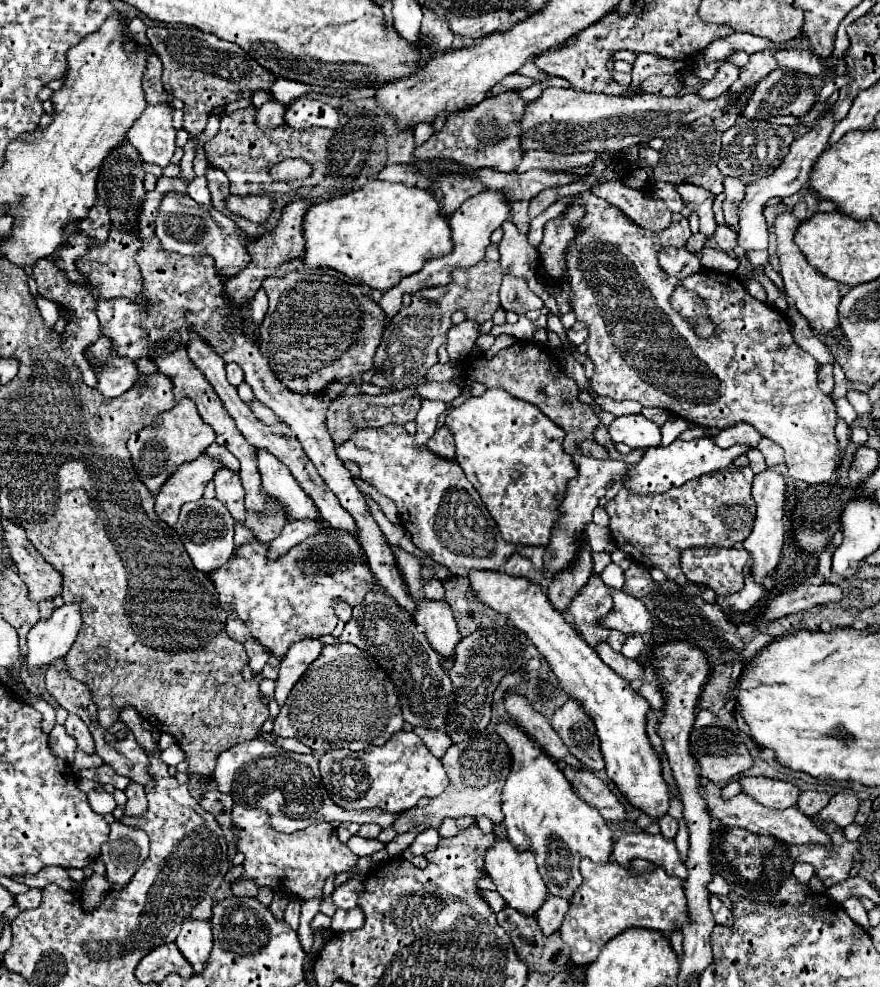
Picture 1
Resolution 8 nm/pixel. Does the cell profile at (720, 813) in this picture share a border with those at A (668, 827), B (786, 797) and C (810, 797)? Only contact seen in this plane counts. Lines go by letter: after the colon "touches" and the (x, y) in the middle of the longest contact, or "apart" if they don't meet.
A: apart
B: touches (764, 805)
C: touches (802, 812)

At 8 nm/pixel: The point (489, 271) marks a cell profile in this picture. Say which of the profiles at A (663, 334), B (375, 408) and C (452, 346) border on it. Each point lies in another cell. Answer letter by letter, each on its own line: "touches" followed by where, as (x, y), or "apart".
A: apart
B: touches (409, 384)
C: touches (446, 334)

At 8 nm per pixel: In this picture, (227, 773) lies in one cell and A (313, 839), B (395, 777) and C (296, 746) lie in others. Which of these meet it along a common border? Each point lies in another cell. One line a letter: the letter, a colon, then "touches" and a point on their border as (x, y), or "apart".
A: touches (273, 826)
B: touches (359, 808)
C: touches (289, 750)

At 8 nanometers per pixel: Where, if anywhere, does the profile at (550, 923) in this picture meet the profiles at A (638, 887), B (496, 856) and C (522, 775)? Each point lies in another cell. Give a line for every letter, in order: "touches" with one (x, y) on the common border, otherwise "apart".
A: touches (564, 915)
B: touches (541, 904)
C: touches (559, 896)

